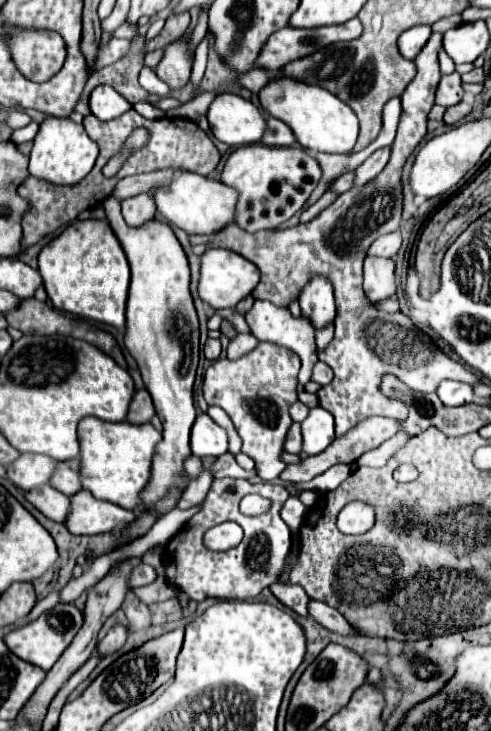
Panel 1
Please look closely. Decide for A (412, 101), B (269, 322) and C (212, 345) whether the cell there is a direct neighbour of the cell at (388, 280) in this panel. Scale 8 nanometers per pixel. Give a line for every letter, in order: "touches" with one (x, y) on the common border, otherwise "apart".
A: touches (362, 281)
B: apart
C: apart

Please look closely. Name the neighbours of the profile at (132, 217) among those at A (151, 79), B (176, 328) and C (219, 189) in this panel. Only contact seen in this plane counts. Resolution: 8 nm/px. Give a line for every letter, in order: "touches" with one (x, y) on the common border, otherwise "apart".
A: apart
B: touches (131, 225)
C: touches (154, 203)

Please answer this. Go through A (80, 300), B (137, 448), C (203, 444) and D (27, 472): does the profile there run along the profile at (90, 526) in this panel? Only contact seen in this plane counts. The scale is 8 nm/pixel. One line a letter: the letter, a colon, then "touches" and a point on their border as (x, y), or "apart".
A: apart
B: touches (109, 501)
C: apart
D: apart

